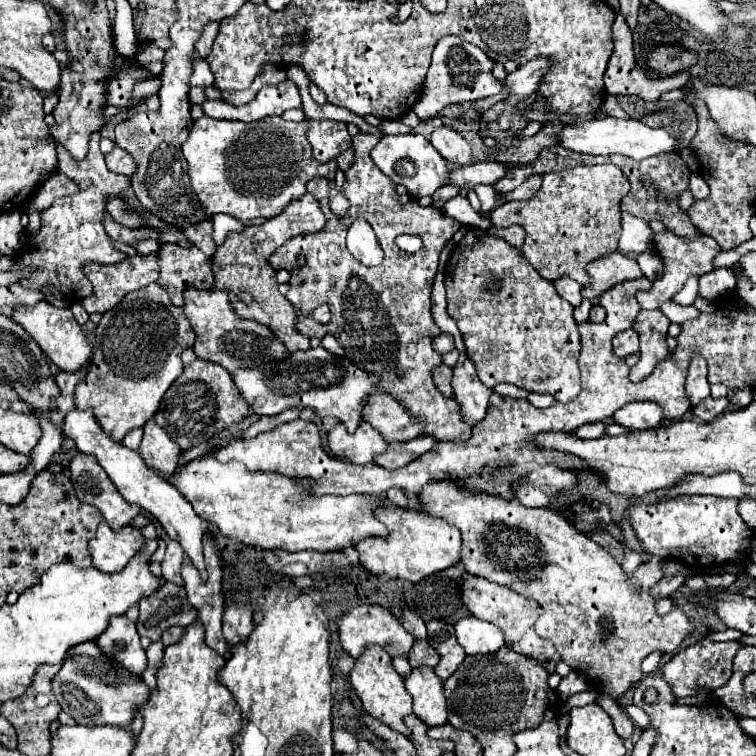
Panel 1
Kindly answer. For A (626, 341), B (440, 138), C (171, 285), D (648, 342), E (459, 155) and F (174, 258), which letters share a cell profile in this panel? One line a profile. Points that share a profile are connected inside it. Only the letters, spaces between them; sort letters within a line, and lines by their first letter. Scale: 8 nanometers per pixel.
A
B E
C F
D

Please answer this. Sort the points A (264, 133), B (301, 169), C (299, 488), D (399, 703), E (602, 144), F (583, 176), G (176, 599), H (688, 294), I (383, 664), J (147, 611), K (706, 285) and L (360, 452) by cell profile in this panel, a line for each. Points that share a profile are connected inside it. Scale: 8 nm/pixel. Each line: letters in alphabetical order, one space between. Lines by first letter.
A B
C
D I
E
F
G J
H
K
L

